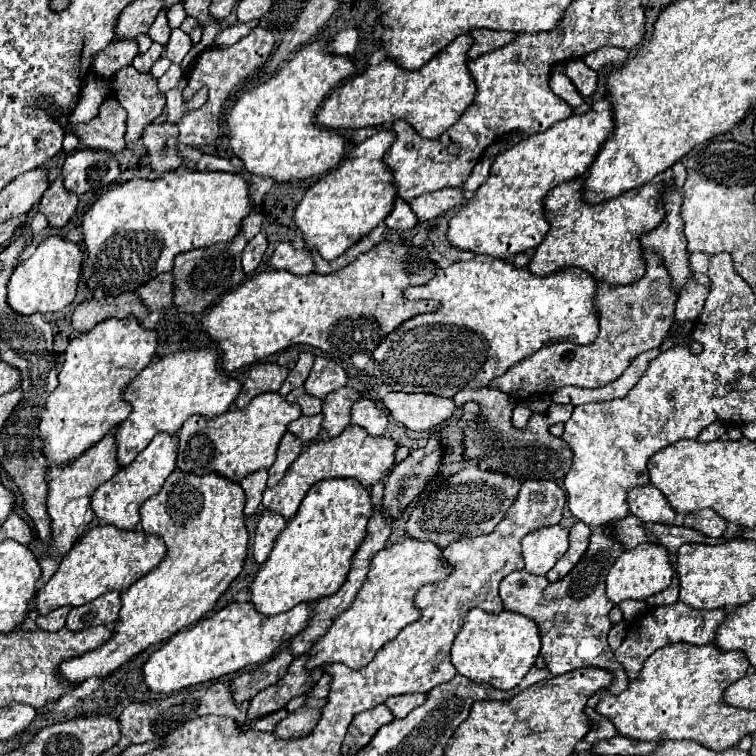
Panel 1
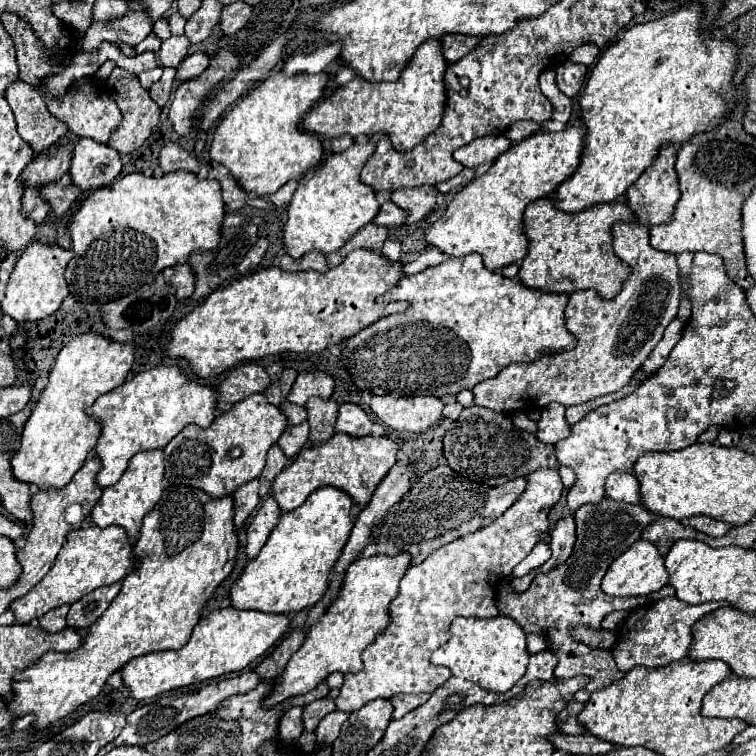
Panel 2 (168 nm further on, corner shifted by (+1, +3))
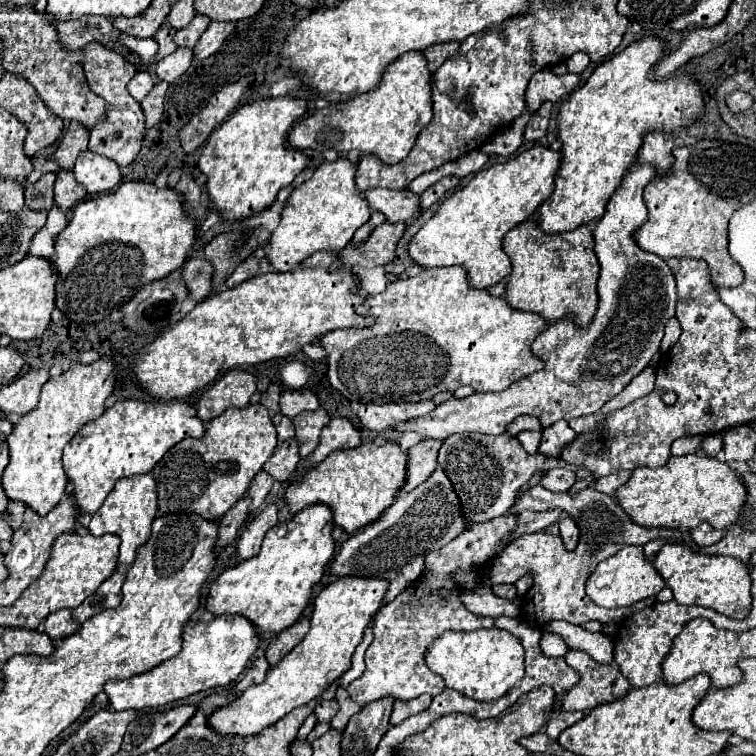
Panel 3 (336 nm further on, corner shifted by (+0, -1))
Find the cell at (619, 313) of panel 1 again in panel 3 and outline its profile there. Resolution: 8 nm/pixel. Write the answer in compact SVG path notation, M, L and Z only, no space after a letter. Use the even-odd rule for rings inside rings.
M638 163L632 165L630 173L626 173L622 185L616 189L614 197L610 199L604 217L594 227L594 249L602 269L598 279L598 295L600 295L598 311L594 321L588 327L576 325L572 313L564 315L562 319L550 323L548 329L538 337L538 341L534 341L534 355L544 357L546 361L542 371L536 371L530 377L522 377L520 381L514 381L508 389L500 393L472 393L466 399L450 397L426 417L396 425L396 429L416 431L426 439L446 439L452 433L470 433L470 431L498 435L504 433L506 425L520 415L534 415L542 421L544 427L550 427L560 419L570 421L574 417L598 411L610 397L618 395L632 381L632 377L636 377L642 369L646 369L654 353L660 349L660 341L664 337L664 327L668 319L672 319L676 313L676 279L672 269L662 257L642 251L634 241L634 233L648 221L644 189L654 177L656 171L652 167L638 165ZM592 359L596 361L596 371L588 367Z

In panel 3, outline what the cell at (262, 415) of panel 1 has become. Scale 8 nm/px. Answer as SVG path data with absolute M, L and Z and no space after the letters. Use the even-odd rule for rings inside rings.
M264 405L226 409L206 425L204 437L176 443L152 469L158 483L158 513L192 511L206 519L220 519L246 495L250 481L262 471L276 445L278 435Z

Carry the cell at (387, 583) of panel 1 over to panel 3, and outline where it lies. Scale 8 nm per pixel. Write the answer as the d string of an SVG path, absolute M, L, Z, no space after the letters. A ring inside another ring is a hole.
M338 577L314 599L310 631L286 655L278 667L272 667L266 681L246 689L236 701L210 715L210 725L222 735L256 735L292 709L320 697L326 687L352 667L352 653L362 643L372 615L382 607L388 591L386 579L374 577Z

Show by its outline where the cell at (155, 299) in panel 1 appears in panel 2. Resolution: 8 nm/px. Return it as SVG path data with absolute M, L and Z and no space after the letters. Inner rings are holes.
M187 263L165 269L165 271L163 271L163 277L175 287L177 299L187 299L187 297L193 295L195 275L193 275L193 269L191 269Z

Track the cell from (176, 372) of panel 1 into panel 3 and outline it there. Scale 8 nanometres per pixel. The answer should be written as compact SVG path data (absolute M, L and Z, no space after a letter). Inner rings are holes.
M124 399L108 407L98 419L88 421L64 447L64 469L74 483L76 505L82 513L96 513L114 483L120 477L148 473L164 457L164 453L184 437L200 439L204 423L196 417L196 407L180 401L150 403L142 399Z

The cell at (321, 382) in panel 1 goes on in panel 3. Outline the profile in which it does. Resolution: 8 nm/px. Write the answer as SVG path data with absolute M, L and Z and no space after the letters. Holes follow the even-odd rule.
M286 389L280 397L280 411L286 417L296 417L302 411L316 411L320 407L316 393L308 391L308 389Z

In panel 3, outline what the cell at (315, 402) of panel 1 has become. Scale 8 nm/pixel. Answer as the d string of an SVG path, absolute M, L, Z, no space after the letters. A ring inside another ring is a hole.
M278 413L272 417L272 423L278 429L278 441L286 441L286 439L294 437L294 423L290 417L284 417L282 413Z

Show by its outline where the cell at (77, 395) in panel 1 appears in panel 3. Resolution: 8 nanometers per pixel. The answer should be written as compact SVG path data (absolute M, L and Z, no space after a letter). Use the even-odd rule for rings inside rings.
M98 359L90 365L74 363L66 373L50 377L44 383L38 407L20 417L8 437L10 463L4 471L2 485L12 501L24 501L40 515L46 515L64 497L68 475L62 463L62 449L86 421L104 413L104 401L114 391L116 373L118 367L114 361Z

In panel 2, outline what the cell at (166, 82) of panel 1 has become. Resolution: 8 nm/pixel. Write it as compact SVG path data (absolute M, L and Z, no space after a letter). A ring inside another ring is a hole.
M163 69L163 75L157 83L153 83L153 87L149 89L151 93L151 99L163 107L167 101L169 101L169 95L171 95L171 87L173 87L173 79L175 79L175 69Z

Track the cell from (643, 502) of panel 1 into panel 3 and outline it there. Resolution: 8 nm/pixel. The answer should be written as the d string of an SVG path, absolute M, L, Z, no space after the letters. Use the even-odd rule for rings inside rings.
M618 471L618 473L612 473L612 475L606 475L606 477L600 477L596 483L594 483L594 489L610 495L610 497L616 497L616 491L618 487L622 487L626 481L630 479L630 471Z

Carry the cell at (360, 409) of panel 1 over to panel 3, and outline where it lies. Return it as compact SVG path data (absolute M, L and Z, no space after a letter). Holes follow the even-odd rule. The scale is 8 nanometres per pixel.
M334 417L326 425L326 429L322 429L320 445L318 445L318 449L314 449L314 453L308 459L312 461L312 465L316 465L336 449L350 449L350 447L358 447L358 445L360 445L358 427L346 417Z

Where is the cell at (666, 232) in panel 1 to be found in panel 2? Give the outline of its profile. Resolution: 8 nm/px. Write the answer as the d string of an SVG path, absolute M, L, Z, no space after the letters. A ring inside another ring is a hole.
M663 145L653 159L653 165L641 173L641 177L627 189L627 203L637 215L637 219L649 227L661 225L673 217L675 205L679 201L679 181L675 173L675 159L677 159L677 145Z

